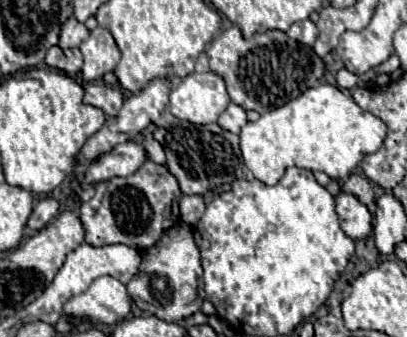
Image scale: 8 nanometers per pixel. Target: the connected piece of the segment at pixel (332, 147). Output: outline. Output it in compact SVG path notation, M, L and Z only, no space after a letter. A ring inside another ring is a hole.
M324 83L319 87L307 89L297 99L289 101L287 105L283 105L279 109L263 113L253 123L247 121L247 125L241 129L241 153L243 153L245 165L265 185L279 183L279 179L283 177L287 167L303 167L303 169L311 169L311 171L323 171L331 179L347 179L365 155L375 153L383 145L385 133L387 133L387 127L381 119L359 109L359 105L341 89Z

